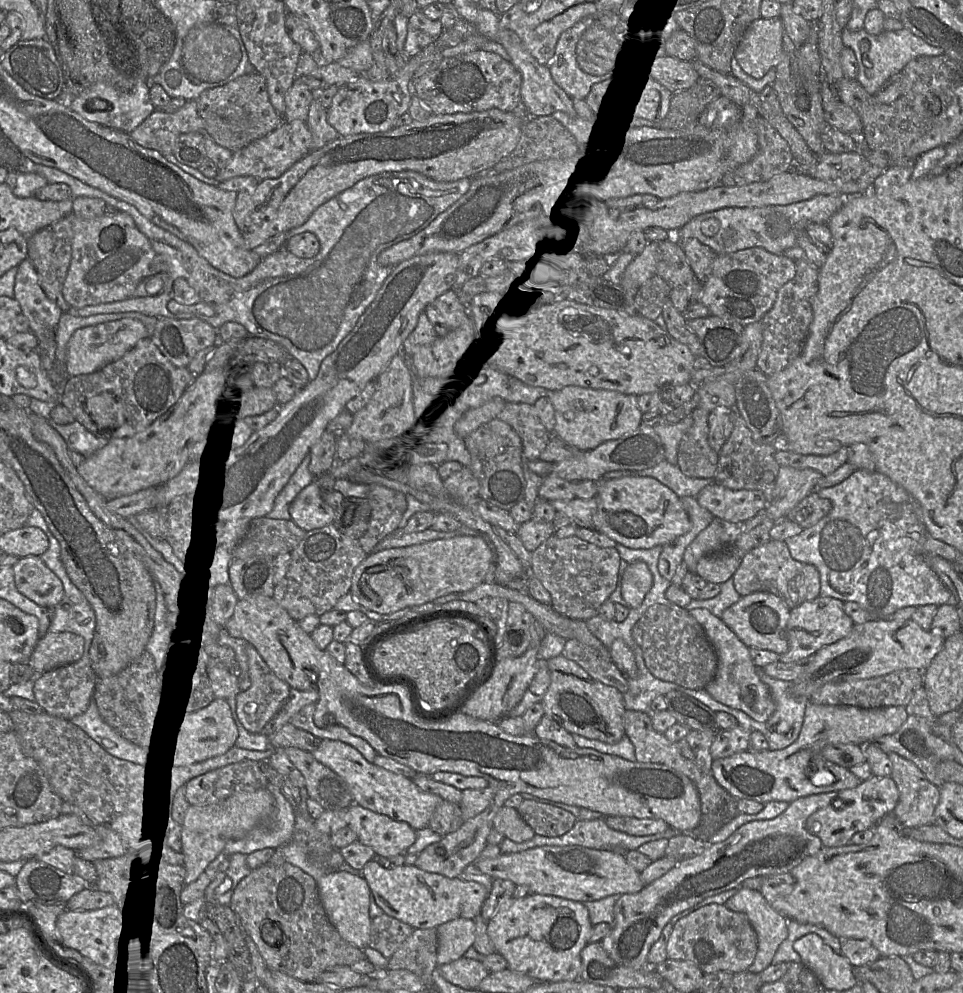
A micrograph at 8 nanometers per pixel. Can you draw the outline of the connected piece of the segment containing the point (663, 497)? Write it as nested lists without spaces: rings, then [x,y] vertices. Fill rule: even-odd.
[[[626,476],[597,481],[597,508],[593,528],[616,543],[632,549],[649,549],[673,542],[692,528],[680,498],[652,477]]]

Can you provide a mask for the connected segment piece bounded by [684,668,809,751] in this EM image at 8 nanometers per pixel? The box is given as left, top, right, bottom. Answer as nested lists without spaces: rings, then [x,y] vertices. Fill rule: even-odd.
[[[758,668],[758,675],[761,681],[768,686],[771,693],[771,697],[776,706],[775,711],[766,722],[758,722],[751,718],[749,715],[747,715],[745,712],[731,708],[716,701],[705,689],[693,690],[684,688],[684,693],[702,702],[714,712],[721,711],[731,714],[736,718],[739,725],[750,730],[751,732],[755,730],[760,731],[768,742],[769,750],[781,750],[788,747],[797,740],[804,721],[805,709],[809,700],[806,697],[794,697],[793,695],[791,695],[789,691],[790,682],[770,677],[764,672],[762,668]]]

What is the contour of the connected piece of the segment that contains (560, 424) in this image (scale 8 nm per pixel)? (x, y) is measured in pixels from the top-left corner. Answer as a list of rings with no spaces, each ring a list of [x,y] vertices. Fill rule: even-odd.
[[[566,386],[550,392],[549,398],[555,411],[553,436],[581,451],[589,451],[604,442],[618,439],[626,433],[633,432],[642,423],[643,413],[638,407],[636,395],[612,390]]]

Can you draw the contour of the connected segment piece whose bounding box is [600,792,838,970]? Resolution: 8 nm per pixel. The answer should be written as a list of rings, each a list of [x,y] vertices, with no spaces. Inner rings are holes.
[[[828,792],[799,797],[777,817],[743,824],[726,840],[706,844],[698,854],[681,860],[641,891],[622,894],[614,905],[611,931],[600,941],[602,947],[618,964],[636,970],[649,969],[649,950],[673,916],[707,897],[739,887],[746,879],[789,873],[806,857],[815,855],[823,844],[818,836],[807,831],[806,820],[837,796],[838,792]]]

